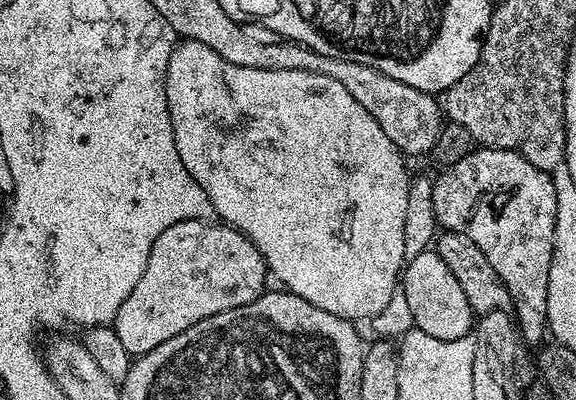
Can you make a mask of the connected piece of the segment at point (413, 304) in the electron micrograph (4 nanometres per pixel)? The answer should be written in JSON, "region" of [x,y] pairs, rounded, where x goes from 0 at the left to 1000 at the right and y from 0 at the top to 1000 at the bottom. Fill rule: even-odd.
{"region":[[[753,628],[717,643],[705,655],[696,685],[696,743],[707,750],[707,773],[714,780],[712,810],[729,823],[740,843],[767,853],[813,840],[821,823],[814,748],[807,748],[807,728],[800,728],[800,708],[793,708],[786,678],[773,668],[773,648]]]}

